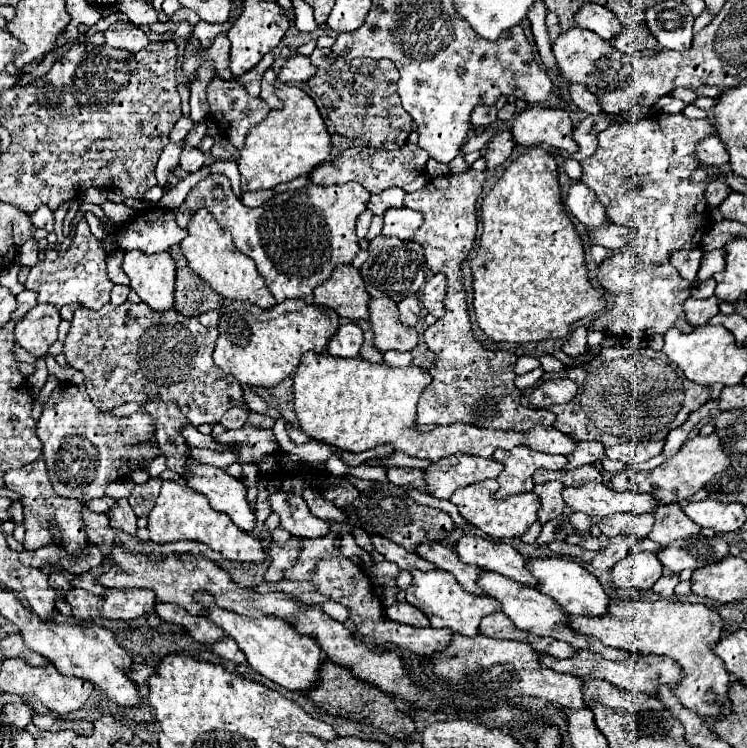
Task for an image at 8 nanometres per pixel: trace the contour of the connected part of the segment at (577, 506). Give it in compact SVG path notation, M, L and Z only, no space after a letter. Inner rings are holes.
M587 482L579 488L565 488L563 500L573 512L585 512L595 518L605 518L615 512L653 512L661 504L651 498L651 494L631 494L631 492L615 492L607 484Z

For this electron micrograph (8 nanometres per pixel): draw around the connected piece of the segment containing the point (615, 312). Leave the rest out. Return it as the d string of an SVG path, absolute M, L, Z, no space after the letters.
M659 112L635 122L613 122L607 130L597 134L599 144L595 154L581 160L581 180L593 188L599 202L607 210L607 218L613 224L623 224L635 232L633 242L613 250L611 256L597 268L597 282L611 296L611 306L589 324L589 330L601 330L617 338L651 338L655 334L665 334L669 328L679 328L683 332L693 330L685 322L683 314L683 302L691 296L691 286L687 280L677 276L669 256L675 250L697 248L703 234L711 228L709 206L705 202L705 184L689 182L691 172L699 166L697 158L693 156L695 144L709 134L715 134L715 128L707 118L689 120L683 114Z

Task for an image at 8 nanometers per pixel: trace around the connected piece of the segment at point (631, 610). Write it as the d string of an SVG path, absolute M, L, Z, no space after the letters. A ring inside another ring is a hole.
M621 600L609 602L607 612L599 618L577 616L571 618L569 624L579 634L599 638L605 646L641 654L663 654L679 662L679 666L683 666L683 682L679 682L679 686L671 686L671 690L691 712L697 712L701 716L715 716L719 714L721 704L725 704L729 698L729 674L723 668L721 658L715 656L711 650L711 646L721 638L723 620L715 610L709 610L705 604L685 604L671 600ZM707 690L713 690L717 694L713 706L711 702L707 702Z

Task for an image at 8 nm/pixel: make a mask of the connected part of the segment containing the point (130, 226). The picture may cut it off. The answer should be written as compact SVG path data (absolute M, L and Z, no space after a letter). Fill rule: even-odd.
M147 208L135 212L133 218L115 228L117 248L123 252L141 250L145 254L167 252L187 236L175 222L175 212L169 208Z

